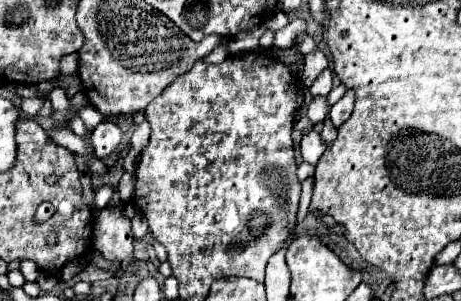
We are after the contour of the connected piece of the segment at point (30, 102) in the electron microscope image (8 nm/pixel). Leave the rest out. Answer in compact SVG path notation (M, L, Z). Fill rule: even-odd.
M22 99L20 109L22 109L26 115L36 115L36 113L42 109L42 103L44 103L44 99Z

